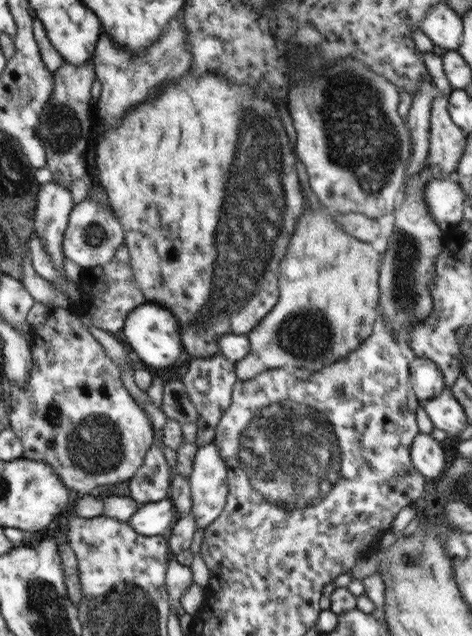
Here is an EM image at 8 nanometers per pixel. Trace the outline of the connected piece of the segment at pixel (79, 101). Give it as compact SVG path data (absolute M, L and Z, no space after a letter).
M64 62L58 70L53 72L54 88L51 100L43 106L40 122L37 126L37 135L44 145L47 168L51 171L53 182L70 190L72 180L78 180L87 175L86 155L90 142L98 144L106 131L102 124L97 107L94 105L95 114L92 114L92 103L95 102L90 95L92 82L96 79L93 63L87 62L83 66L74 66Z

